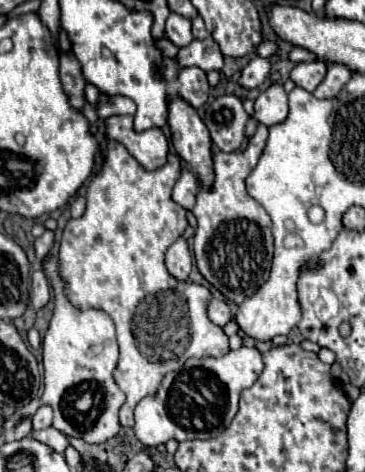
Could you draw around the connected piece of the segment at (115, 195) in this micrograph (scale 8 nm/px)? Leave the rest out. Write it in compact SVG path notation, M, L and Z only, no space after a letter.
M108 141L102 171L94 175L86 191L86 215L80 219L70 219L60 241L58 273L64 279L68 301L76 309L106 311L114 321L120 347L114 381L126 395L126 401L120 407L122 427L134 425L134 407L140 399L158 391L158 385L168 371L180 369L188 357L222 357L230 351L224 329L214 325L206 315L208 303L212 299L210 289L192 281L174 279L164 265L166 249L184 233L188 225L186 209L182 209L182 205L174 203L170 197L180 171L182 165L176 155L168 155L162 167L148 171L128 153L122 143Z

